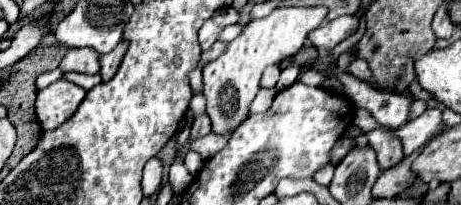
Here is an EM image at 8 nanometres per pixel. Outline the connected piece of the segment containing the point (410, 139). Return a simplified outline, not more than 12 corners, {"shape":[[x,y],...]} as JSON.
{"shape":[[430,108],[392,132],[404,156],[444,130],[442,110]]}

